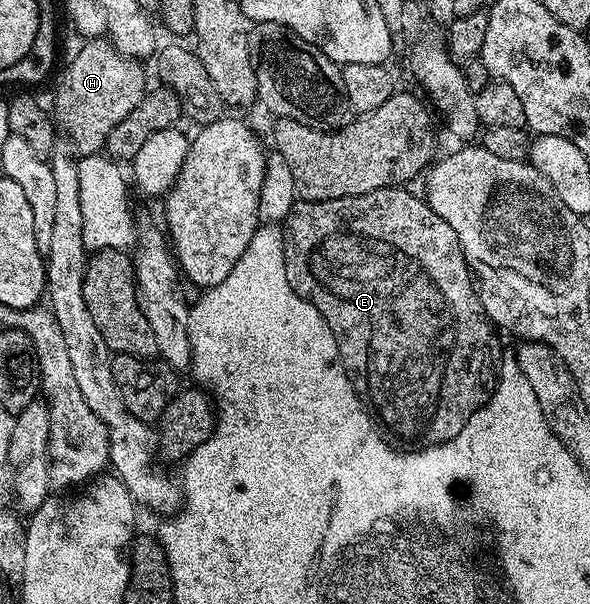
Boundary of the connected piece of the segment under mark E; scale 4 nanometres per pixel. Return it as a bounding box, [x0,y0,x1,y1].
[282,186,502,447]

